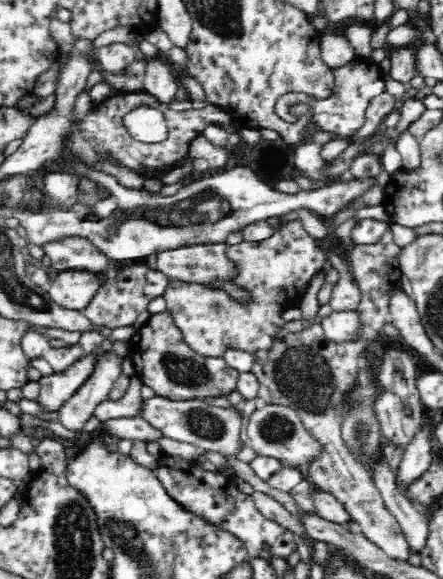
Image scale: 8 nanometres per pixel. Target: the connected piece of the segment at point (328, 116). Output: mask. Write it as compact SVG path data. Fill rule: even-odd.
M356 60L332 71L335 88L330 97L322 100L312 100L313 98L306 93L288 92L276 100L276 104L274 104L276 115L288 123L295 123L296 115L290 114L288 106L294 104L294 102L303 102L309 104L312 109L314 128L329 132L334 137L350 138L357 130L362 128L365 112L370 101L386 91L384 73L377 64L369 60Z

